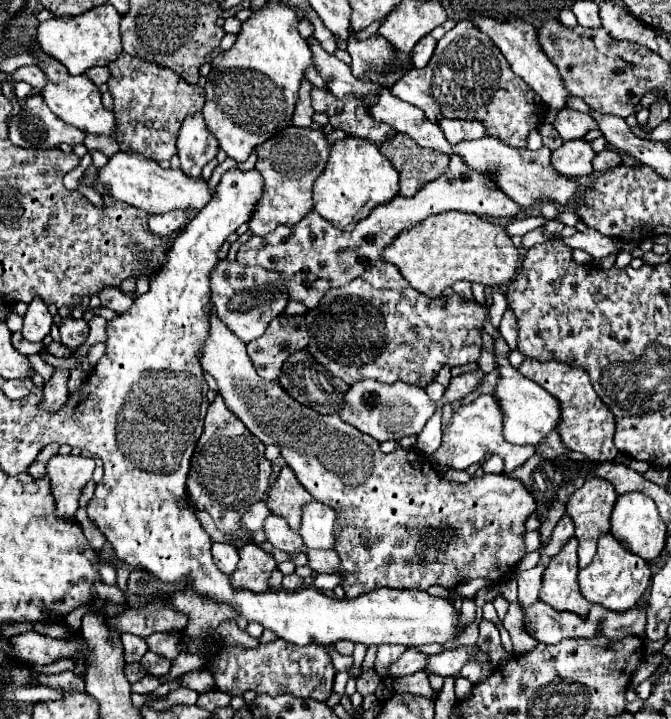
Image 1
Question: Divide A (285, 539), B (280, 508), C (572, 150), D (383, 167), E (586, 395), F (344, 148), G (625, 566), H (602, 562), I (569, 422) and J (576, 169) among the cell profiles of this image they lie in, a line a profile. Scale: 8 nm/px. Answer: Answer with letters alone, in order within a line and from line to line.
A
B
C J
D F
E I
G H

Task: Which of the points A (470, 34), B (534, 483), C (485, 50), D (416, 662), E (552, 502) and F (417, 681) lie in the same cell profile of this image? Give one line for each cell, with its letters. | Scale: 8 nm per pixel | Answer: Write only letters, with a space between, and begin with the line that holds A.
A C
B E
D
F

